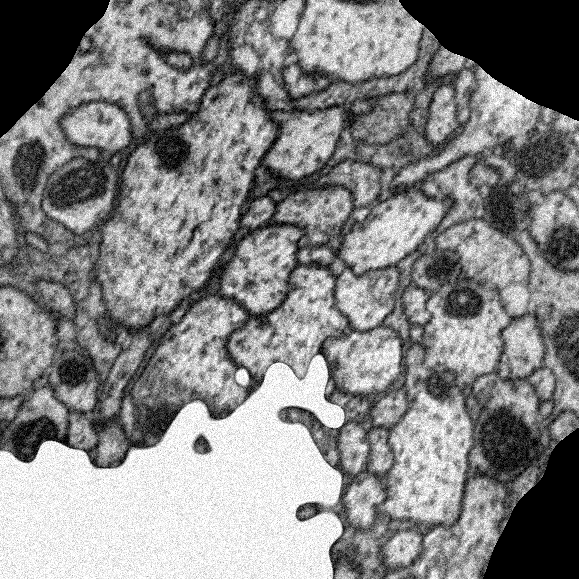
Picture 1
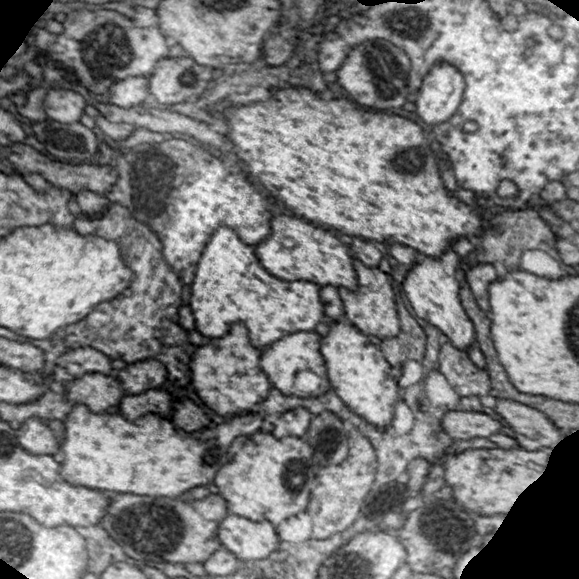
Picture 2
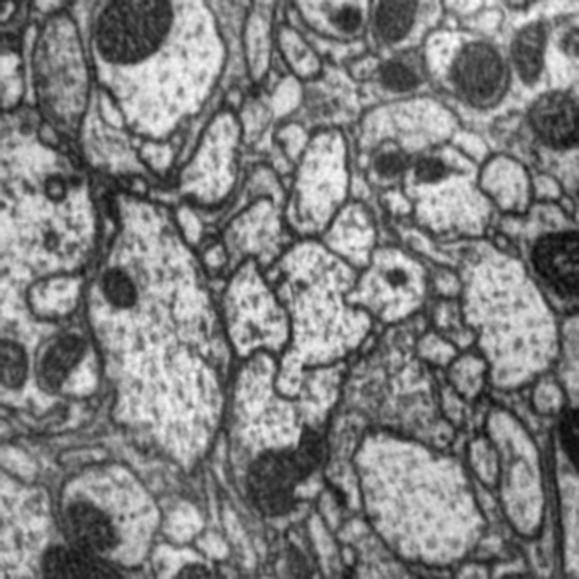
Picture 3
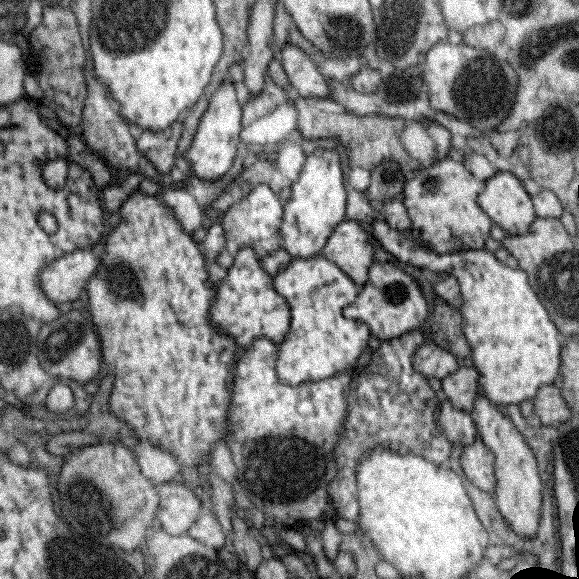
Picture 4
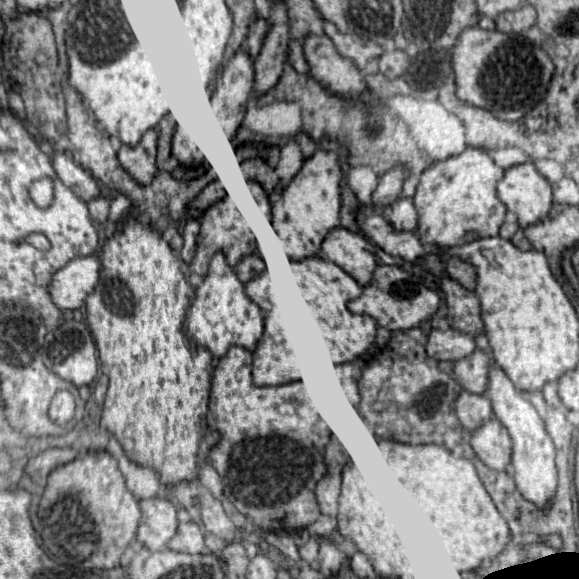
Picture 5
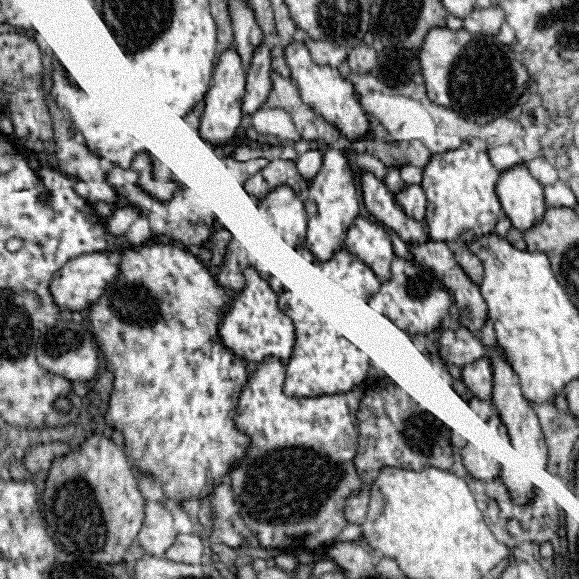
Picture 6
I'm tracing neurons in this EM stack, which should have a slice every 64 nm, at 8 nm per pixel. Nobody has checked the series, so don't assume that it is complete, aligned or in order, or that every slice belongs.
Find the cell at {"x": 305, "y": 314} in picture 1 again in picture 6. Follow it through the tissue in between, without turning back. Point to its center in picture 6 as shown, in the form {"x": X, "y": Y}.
{"x": 325, "y": 361}

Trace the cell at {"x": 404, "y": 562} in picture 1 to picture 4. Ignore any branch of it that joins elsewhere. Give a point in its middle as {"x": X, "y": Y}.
{"x": 549, "y": 406}

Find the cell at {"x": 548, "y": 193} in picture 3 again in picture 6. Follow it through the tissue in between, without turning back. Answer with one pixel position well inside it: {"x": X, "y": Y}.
{"x": 558, "y": 195}

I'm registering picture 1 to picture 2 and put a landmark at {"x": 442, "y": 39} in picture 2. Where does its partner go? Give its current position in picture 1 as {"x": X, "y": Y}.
{"x": 55, "y": 124}

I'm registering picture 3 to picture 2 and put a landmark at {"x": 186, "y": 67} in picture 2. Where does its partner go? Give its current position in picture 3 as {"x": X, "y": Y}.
{"x": 170, "y": 517}

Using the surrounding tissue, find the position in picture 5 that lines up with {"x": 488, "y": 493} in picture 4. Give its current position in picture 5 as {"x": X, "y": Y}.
{"x": 506, "y": 481}

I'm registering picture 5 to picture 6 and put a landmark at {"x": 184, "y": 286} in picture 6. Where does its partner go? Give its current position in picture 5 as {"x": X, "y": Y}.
{"x": 158, "y": 283}

